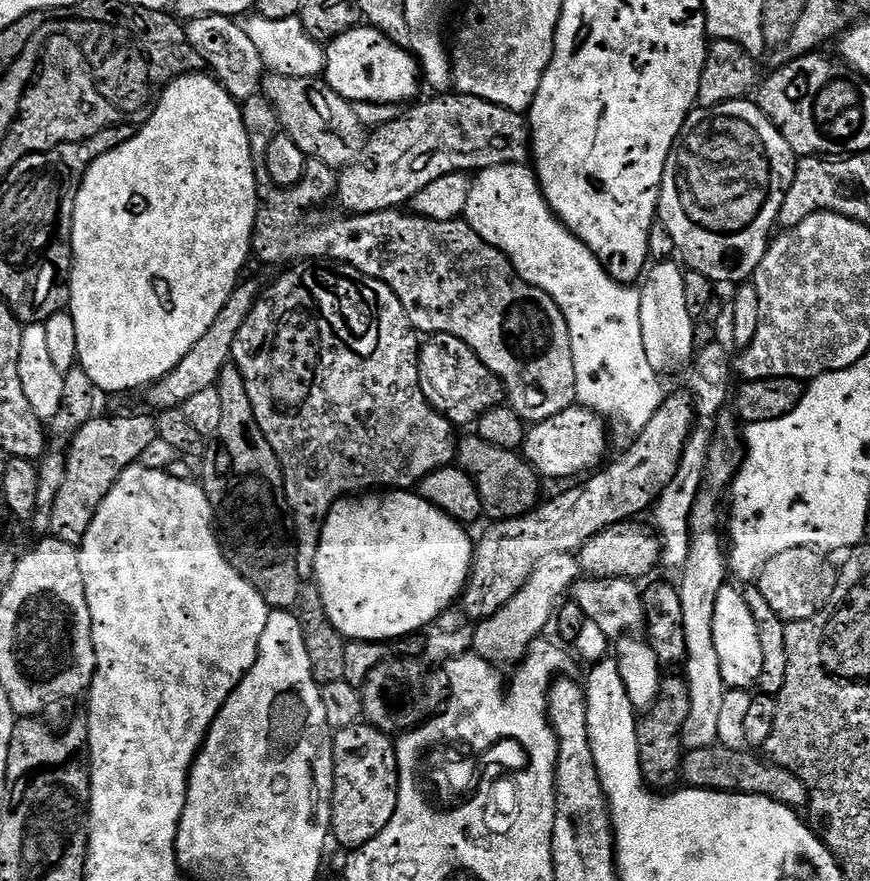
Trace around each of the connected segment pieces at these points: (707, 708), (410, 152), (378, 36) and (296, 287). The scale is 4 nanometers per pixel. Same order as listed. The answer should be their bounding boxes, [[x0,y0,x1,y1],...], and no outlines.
[[678,490,730,749],[335,94,532,213],[323,26,422,105],[231,260,458,582]]

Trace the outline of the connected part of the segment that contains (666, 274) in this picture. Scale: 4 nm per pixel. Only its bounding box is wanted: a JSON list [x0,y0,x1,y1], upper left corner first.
[640,262,697,374]

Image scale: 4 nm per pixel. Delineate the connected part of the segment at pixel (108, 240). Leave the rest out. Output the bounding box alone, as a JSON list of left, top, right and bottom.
[70,74,260,393]

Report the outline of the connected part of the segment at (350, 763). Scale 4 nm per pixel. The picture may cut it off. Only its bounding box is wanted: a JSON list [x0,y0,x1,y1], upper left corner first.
[331,722,400,850]

